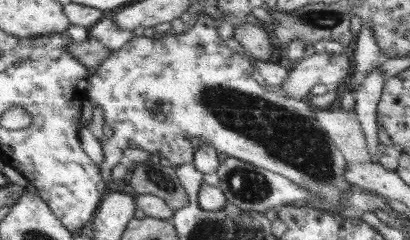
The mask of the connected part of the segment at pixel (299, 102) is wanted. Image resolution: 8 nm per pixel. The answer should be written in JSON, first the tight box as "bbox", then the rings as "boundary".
{"bbox":[88,16,352,208],"boundary":[[[200,16],[197,18],[196,24],[192,28],[183,31],[177,35],[167,35],[163,38],[152,38],[143,36],[141,33],[138,36],[134,36],[130,42],[127,42],[119,48],[118,50],[112,51],[100,66],[97,67],[98,73],[92,75],[91,82],[88,83],[88,98],[91,102],[96,102],[100,104],[102,108],[102,114],[104,114],[104,122],[106,126],[110,126],[113,136],[110,138],[102,138],[103,154],[105,157],[105,162],[101,166],[104,167],[104,172],[112,172],[112,168],[115,165],[122,164],[125,162],[123,157],[123,151],[126,148],[142,148],[142,150],[149,152],[151,156],[157,163],[163,164],[170,162],[173,164],[178,164],[178,166],[183,164],[193,163],[196,148],[202,146],[202,144],[210,144],[214,146],[214,151],[216,153],[224,153],[228,157],[233,157],[246,163],[254,164],[260,168],[270,170],[284,178],[288,178],[298,185],[316,193],[316,196],[321,196],[324,198],[328,204],[334,204],[340,208],[340,199],[342,199],[342,193],[344,191],[352,191],[352,186],[348,184],[348,180],[344,180],[344,172],[347,170],[347,164],[343,155],[338,151],[338,147],[334,147],[334,144],[330,141],[321,124],[316,120],[314,116],[314,109],[311,108],[310,104],[304,98],[292,98],[285,97],[279,92],[275,93],[273,91],[268,91],[266,87],[260,85],[254,77],[252,77],[253,64],[248,58],[243,55],[238,56],[234,52],[232,56],[232,50],[224,44],[224,40],[218,36],[219,32],[216,32],[214,28],[214,22],[210,16]]]}

